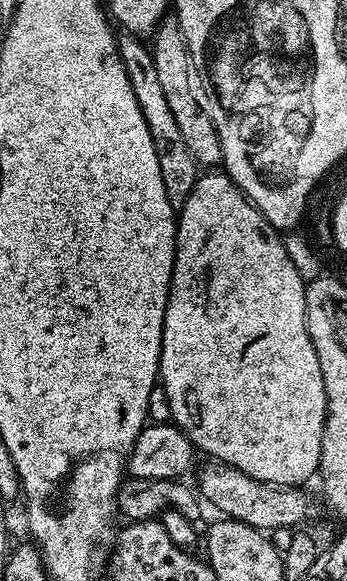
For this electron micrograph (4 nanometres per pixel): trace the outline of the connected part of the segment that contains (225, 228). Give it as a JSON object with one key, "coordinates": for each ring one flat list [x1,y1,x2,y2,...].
{"coordinates":[[211,169,200,174,199,180,193,185,193,193,189,193,185,205,177,211,175,264,171,274,171,288,167,294,158,382,169,401,174,426,187,434,194,447,202,454,204,451,205,454,212,455,209,456,212,460,226,463,257,481,275,487,298,488,310,475,314,476,318,472,323,426,327,420,325,381,321,377,321,365,307,332,306,292,305,280,297,273,293,261,289,261,289,253,280,232,267,222,267,218,254,207,242,189,222,170]]}

